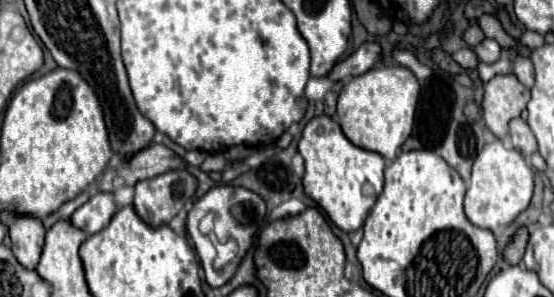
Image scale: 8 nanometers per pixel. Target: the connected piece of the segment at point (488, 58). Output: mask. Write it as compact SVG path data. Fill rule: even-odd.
M484 39L482 43L478 43L474 47L474 53L476 53L478 61L482 61L482 63L494 63L500 57L500 45L494 39Z

